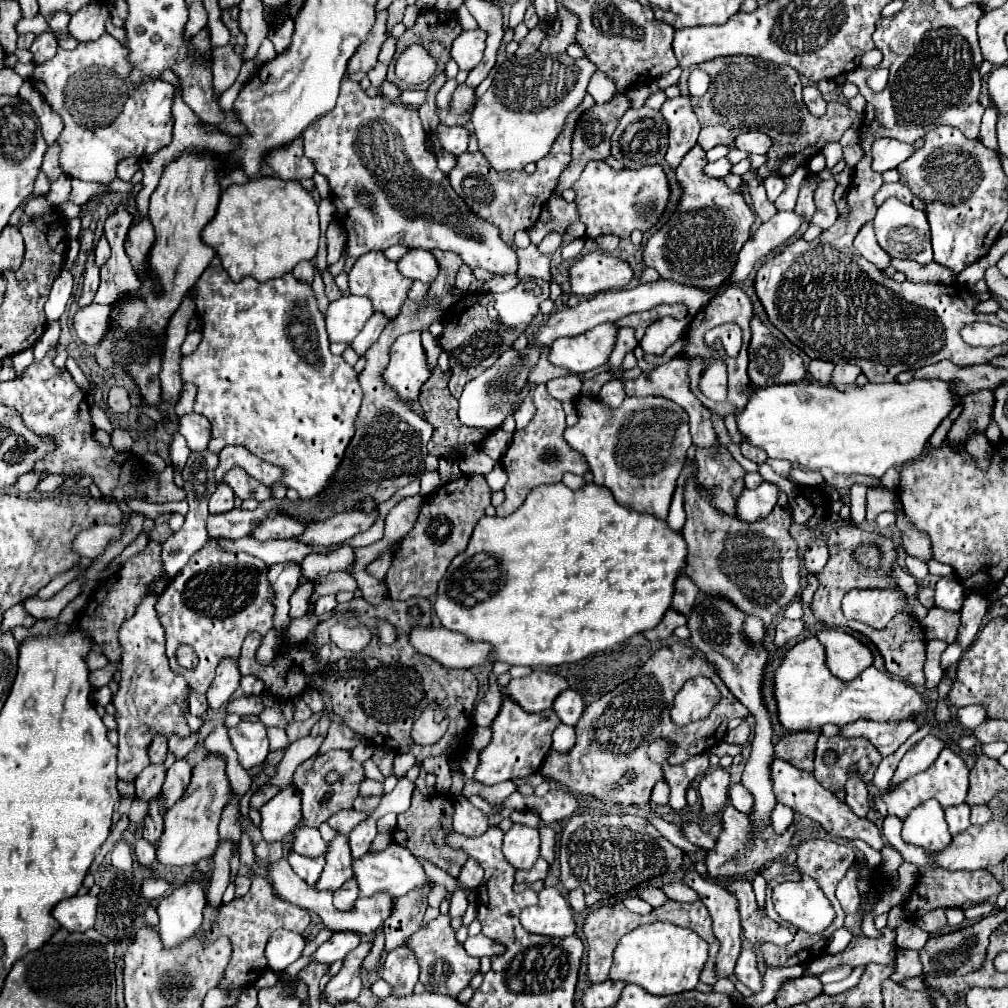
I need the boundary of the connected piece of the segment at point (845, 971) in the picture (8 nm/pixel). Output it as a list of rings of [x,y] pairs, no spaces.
[[[839,965],[839,967],[835,967],[835,969],[825,971],[819,979],[821,979],[821,983],[831,983],[831,981],[839,981],[839,979],[847,977],[849,973],[851,973],[851,967],[849,967],[849,965]]]

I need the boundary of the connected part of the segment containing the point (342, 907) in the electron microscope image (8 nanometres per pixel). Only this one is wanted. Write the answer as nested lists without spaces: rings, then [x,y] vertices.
[[[349,879],[345,881],[335,893],[333,893],[333,905],[339,909],[339,911],[349,911],[355,903],[359,895],[359,887],[357,887],[357,881],[355,879]]]

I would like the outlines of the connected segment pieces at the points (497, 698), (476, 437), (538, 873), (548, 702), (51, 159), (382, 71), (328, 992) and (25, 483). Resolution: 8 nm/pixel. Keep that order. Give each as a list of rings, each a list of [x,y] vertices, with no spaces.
[[[492,671],[489,676],[489,684],[489,693],[485,695],[483,701],[477,703],[475,715],[473,715],[475,723],[481,727],[489,727],[493,723],[493,719],[501,711],[501,703],[503,703],[503,695],[499,693],[497,676]]]
[[[439,367],[433,369],[431,377],[427,379],[427,383],[421,389],[421,407],[427,415],[427,421],[433,425],[433,437],[429,439],[429,453],[435,457],[447,457],[453,453],[453,449],[457,447],[479,447],[481,441],[485,439],[487,433],[483,433],[483,429],[471,429],[459,423],[457,419],[457,399],[449,393],[447,389],[447,381],[451,375],[445,375]]]
[[[537,859],[537,863],[533,865],[533,869],[529,871],[517,871],[515,873],[515,881],[517,883],[535,883],[535,881],[543,881],[547,877],[549,871],[549,863],[545,859]]]
[[[534,669],[531,674],[511,679],[501,691],[526,712],[551,709],[557,695],[567,689],[567,681],[556,673]]]
[[[55,143],[55,145],[51,145],[51,147],[47,149],[47,153],[45,153],[45,157],[43,157],[41,171],[47,175],[47,179],[49,179],[51,183],[57,181],[61,175],[65,175],[63,169],[59,167],[59,153],[61,153],[61,147]]]
[[[379,63],[375,69],[371,69],[369,73],[367,73],[367,77],[371,79],[371,85],[375,85],[377,89],[379,89],[379,95],[381,97],[385,97],[383,93],[381,93],[381,83],[383,83],[383,77],[387,75],[387,65],[383,65],[383,63]]]
[[[361,941],[361,945],[345,957],[343,969],[325,985],[321,995],[331,1005],[357,999],[357,995],[361,991],[361,971],[359,969],[361,969],[361,963],[367,957],[371,947],[373,947],[373,941]]]
[[[31,471],[31,473],[27,473],[27,475],[23,475],[23,477],[17,479],[15,489],[21,491],[21,493],[31,493],[31,491],[35,491],[35,487],[39,485],[39,481],[43,477],[47,477],[47,473],[35,473],[35,471]]]

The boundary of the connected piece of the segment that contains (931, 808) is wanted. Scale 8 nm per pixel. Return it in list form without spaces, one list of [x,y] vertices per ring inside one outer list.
[[[925,801],[909,813],[903,821],[903,837],[911,845],[921,845],[933,853],[945,849],[951,843],[945,813],[939,801]]]

